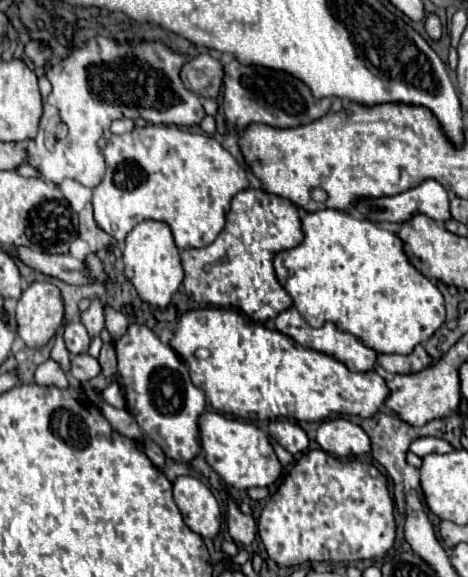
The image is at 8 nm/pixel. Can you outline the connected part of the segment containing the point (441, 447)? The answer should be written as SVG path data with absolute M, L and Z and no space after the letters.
M420 437L410 445L410 451L416 453L418 457L426 457L430 453L450 453L452 447L438 437Z

